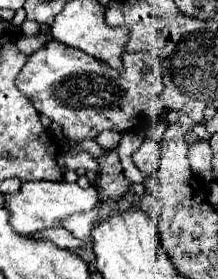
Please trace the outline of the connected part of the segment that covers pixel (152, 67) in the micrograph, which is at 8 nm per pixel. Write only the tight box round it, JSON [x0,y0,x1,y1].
[17,39,167,139]

